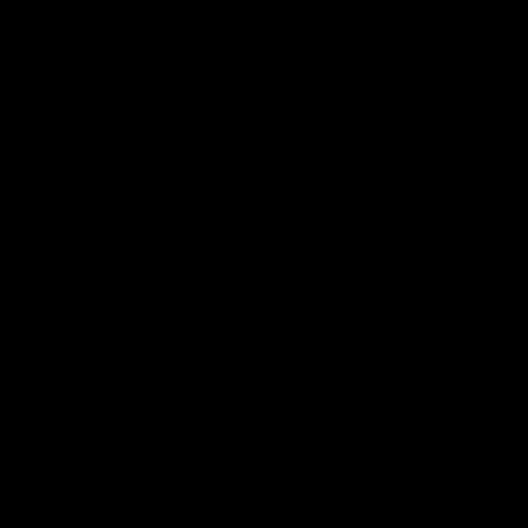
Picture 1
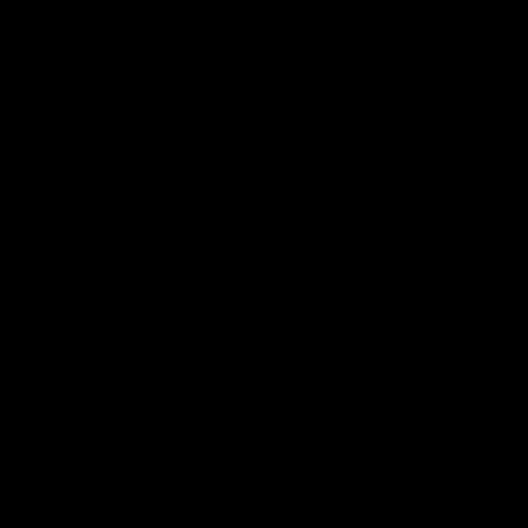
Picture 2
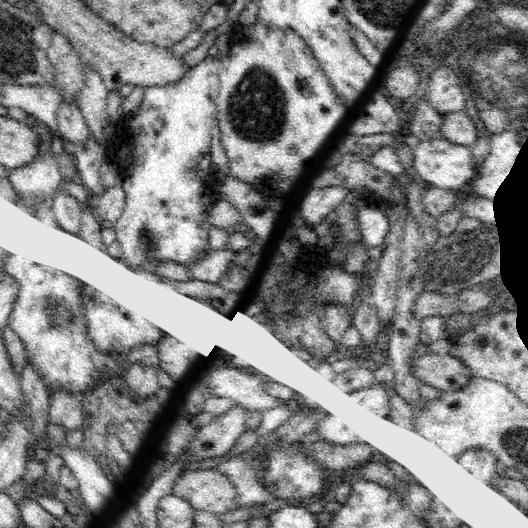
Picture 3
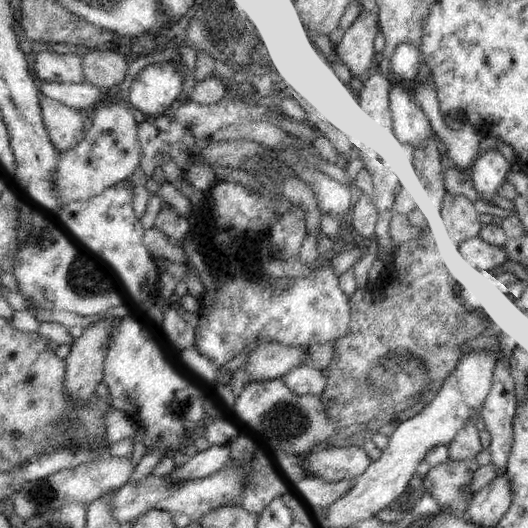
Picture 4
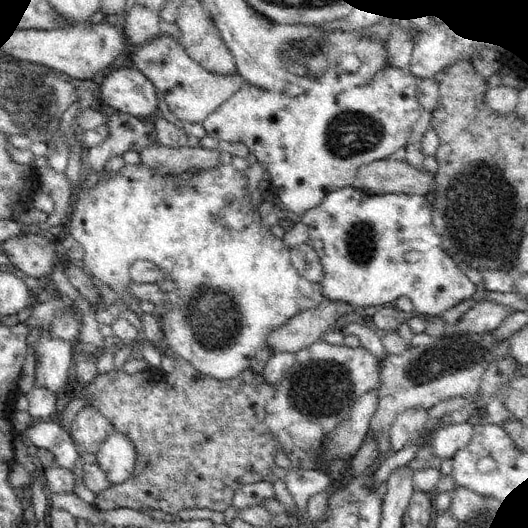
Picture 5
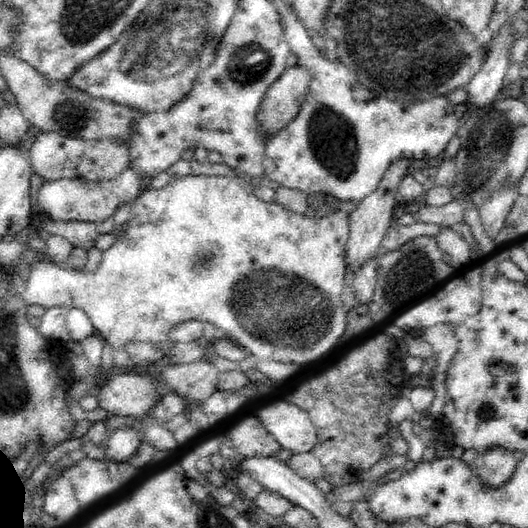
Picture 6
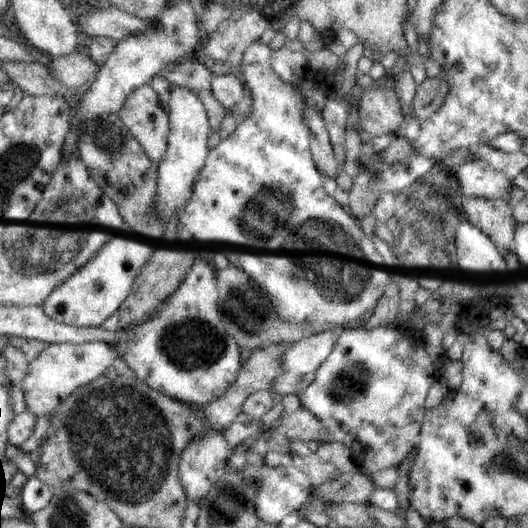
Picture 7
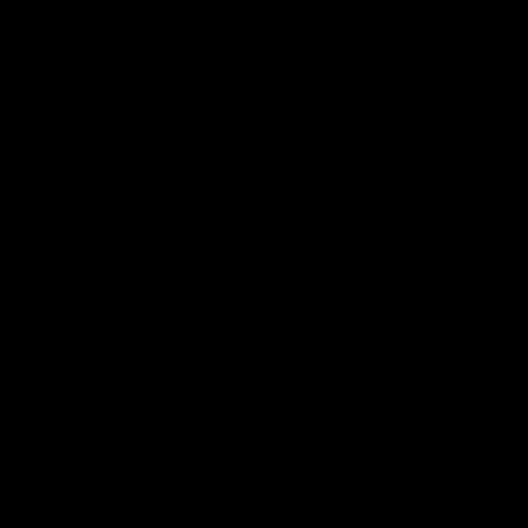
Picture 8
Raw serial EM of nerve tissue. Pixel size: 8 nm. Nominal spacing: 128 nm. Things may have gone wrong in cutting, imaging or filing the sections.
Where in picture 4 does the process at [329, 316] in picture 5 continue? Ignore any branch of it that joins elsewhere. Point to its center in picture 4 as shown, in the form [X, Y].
[271, 360]

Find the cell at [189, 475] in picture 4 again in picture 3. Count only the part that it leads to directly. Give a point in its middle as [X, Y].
[67, 211]

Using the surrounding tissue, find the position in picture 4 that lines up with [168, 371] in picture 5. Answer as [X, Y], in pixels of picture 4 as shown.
[368, 281]

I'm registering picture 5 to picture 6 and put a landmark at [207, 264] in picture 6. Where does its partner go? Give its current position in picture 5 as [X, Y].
[190, 232]

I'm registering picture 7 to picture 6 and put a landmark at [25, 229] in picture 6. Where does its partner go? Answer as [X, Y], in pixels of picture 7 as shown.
[199, 52]

